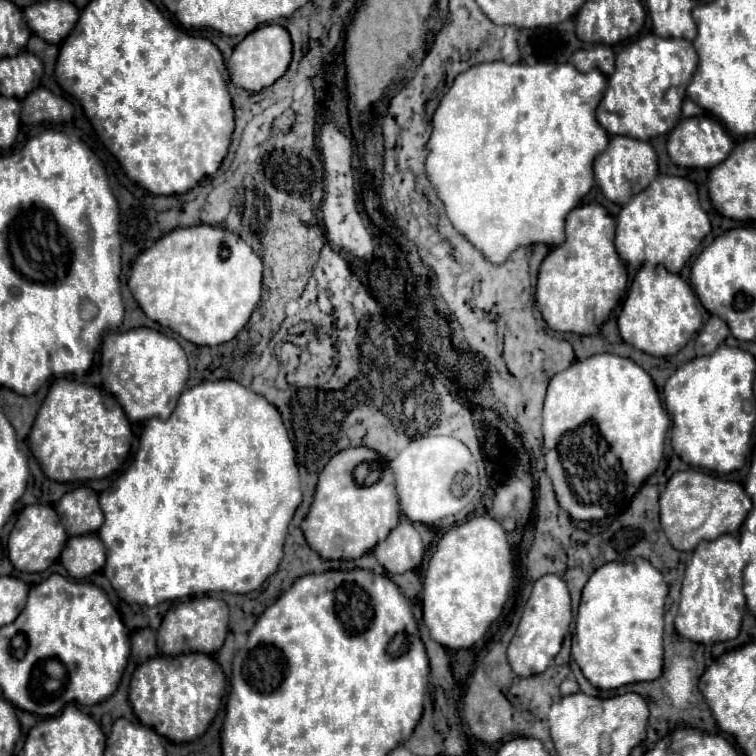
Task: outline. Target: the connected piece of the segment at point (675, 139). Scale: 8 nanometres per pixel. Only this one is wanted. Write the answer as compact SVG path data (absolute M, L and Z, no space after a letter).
M701 114L695 118L683 118L669 132L669 138L667 138L667 152L669 152L671 160L683 168L713 168L713 166L721 164L721 160L725 160L725 156L729 156L731 148L733 148L733 140L727 136L727 132L719 124L719 120L715 120L709 114Z

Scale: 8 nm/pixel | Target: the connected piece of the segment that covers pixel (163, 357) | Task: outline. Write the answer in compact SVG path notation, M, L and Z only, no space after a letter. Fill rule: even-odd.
M133 328L105 336L101 348L101 378L103 388L117 396L131 422L143 422L153 416L169 418L187 384L189 364L183 348L173 338L151 328Z

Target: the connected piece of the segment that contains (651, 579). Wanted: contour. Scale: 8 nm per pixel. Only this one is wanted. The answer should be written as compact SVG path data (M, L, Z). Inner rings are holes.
M643 558L635 562L609 562L593 572L583 588L577 611L573 658L595 688L615 690L661 676L667 592L669 586L661 572Z

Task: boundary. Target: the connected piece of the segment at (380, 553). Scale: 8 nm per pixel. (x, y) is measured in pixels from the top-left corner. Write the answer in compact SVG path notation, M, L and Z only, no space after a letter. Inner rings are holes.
M403 518L399 526L375 546L373 554L389 574L403 574L407 570L419 568L423 560L423 542L413 522Z

